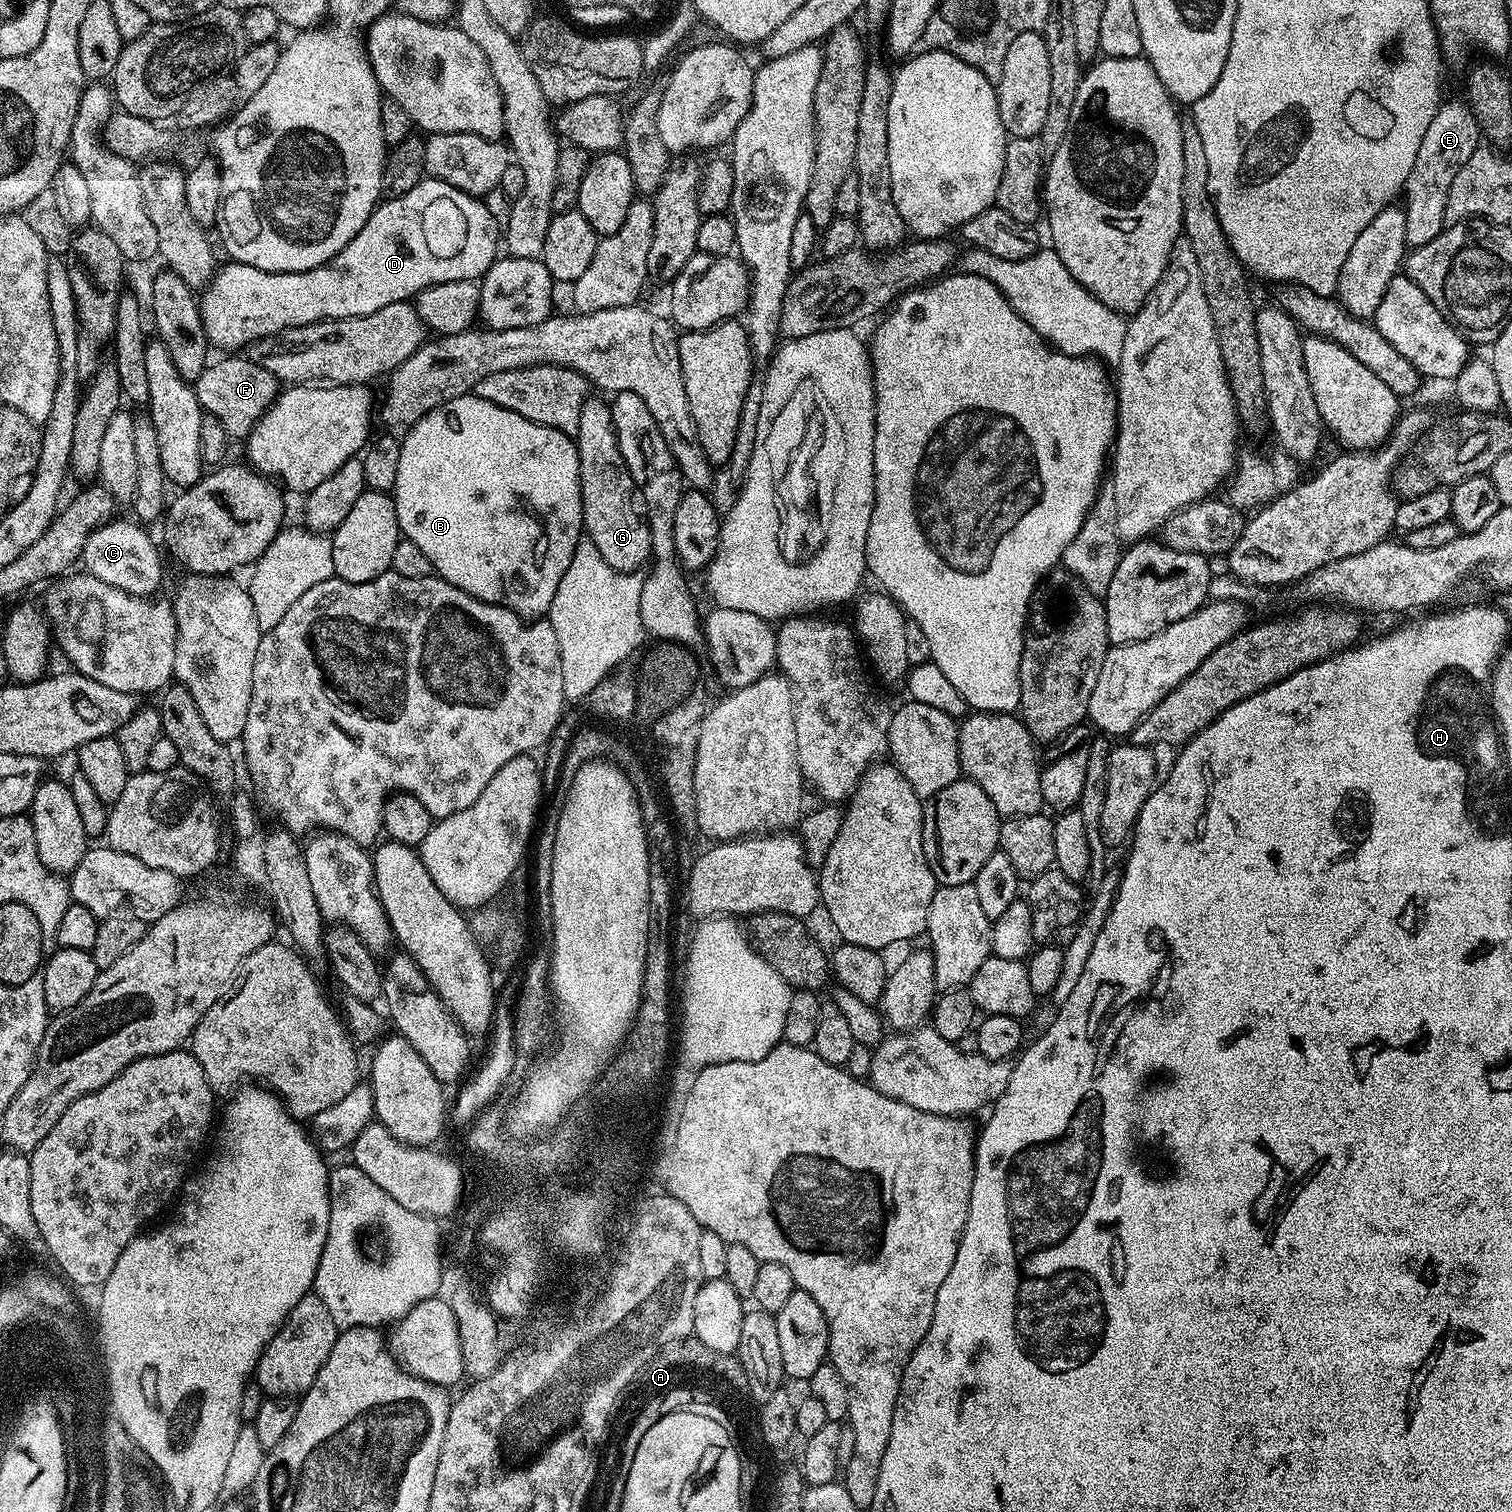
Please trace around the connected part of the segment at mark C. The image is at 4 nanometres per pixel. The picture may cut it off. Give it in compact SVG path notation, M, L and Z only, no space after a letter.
M113 518L108 523L95 528L90 538L86 538L82 564L88 567L85 568L87 575L98 578L126 594L151 597L155 593L152 591L159 586L160 579L164 576L164 568L160 565L161 549L158 544L156 549L147 527L133 523Z

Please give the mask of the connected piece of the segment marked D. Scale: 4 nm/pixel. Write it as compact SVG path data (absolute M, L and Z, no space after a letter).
M425 178L414 186L414 190L406 190L406 194L381 199L366 226L362 226L362 230L350 238L344 249L309 272L263 272L254 266L235 262L228 262L225 268L223 265L208 281L199 297L200 318L213 349L244 350L252 341L287 328L317 324L320 320L374 314L374 310L382 310L382 306L390 306L399 300L411 301L419 292L435 284L479 281L497 260L496 244L498 248L501 240L501 229L497 227L483 199L466 194L441 180Z

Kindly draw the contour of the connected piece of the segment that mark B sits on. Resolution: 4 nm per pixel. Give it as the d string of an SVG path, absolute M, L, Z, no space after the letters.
M475 394L446 401L442 406L430 410L403 433L398 454L398 476L394 478L390 495L396 507L396 521L401 537L414 542L414 546L418 546L418 550L430 558L435 575L482 602L509 608L525 618L540 618L550 610L550 602L554 602L554 594L558 594L558 582L562 582L562 574L570 567L574 550L584 532L580 467L575 439L564 432L530 422L522 418L522 414L514 414L514 410L494 406L494 402L486 402L486 398Z

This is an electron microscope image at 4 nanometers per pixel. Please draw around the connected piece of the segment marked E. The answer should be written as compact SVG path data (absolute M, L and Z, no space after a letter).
M1445 99L1436 109L1430 127L1422 137L1422 146L1418 146L1414 170L1410 170L1410 178L1404 183L1402 204L1406 214L1406 242L1409 249L1438 238L1438 234L1444 231L1446 198L1450 198L1450 186L1454 186L1454 178L1458 170L1466 166L1470 154L1474 154L1474 150L1481 147L1480 123L1476 121L1471 107L1461 100Z

